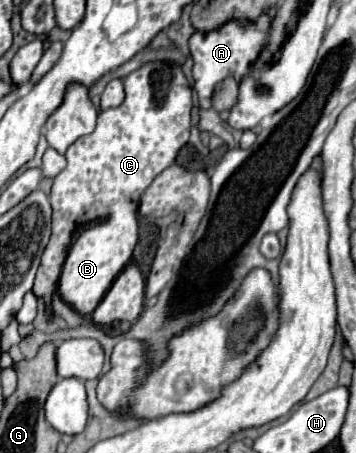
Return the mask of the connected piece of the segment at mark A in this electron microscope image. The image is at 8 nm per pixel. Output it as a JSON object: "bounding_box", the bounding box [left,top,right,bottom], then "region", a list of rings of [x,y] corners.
{"bounding_box":[189,16,271,108],"region":[[[261,16],[261,20],[257,20],[257,28],[241,28],[241,24],[225,24],[225,28],[219,28],[217,32],[207,32],[207,34],[195,32],[191,36],[189,48],[195,60],[193,78],[201,108],[211,108],[211,92],[217,82],[221,82],[225,76],[241,80],[241,76],[249,72],[249,64],[253,64],[257,52],[261,52],[261,44],[265,44],[265,36],[269,32],[269,20],[271,16]]]}

